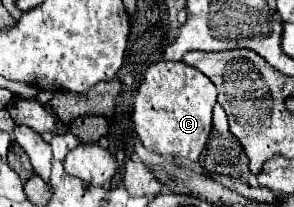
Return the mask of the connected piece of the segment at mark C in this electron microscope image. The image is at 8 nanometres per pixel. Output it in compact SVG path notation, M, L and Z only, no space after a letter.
M155 62L147 68L133 106L135 130L147 150L165 158L199 160L211 134L213 106L217 104L215 86L185 62Z

